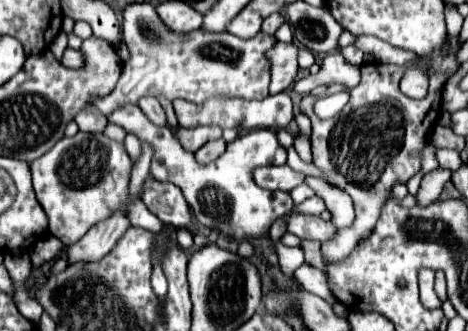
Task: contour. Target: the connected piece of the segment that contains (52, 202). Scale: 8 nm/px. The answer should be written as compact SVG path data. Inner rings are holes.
M78 131L74 137L62 137L48 153L38 157L38 161L30 163L32 184L38 203L48 215L48 231L58 237L64 245L76 243L84 233L106 219L116 209L128 203L128 181L130 181L130 157L122 143L108 139L104 133L82 133Z

